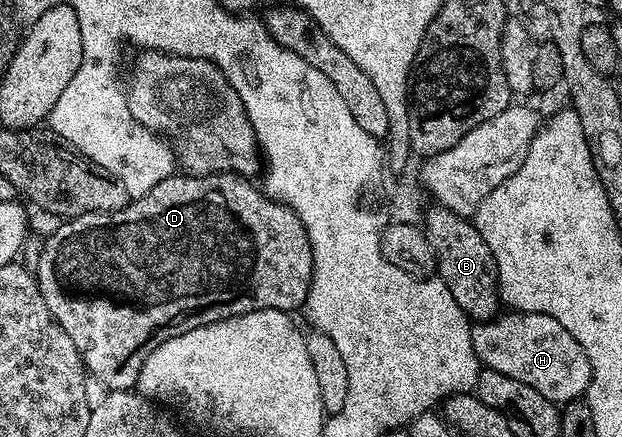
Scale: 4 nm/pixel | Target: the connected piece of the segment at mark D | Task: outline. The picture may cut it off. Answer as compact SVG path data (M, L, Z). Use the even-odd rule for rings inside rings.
M176 172L172 177L154 184L154 188L146 192L146 196L131 199L123 210L115 210L109 214L87 214L61 221L60 227L45 240L44 247L40 250L40 259L37 260L36 267L34 266L42 300L46 300L46 308L50 308L52 319L62 328L62 332L66 332L66 336L70 336L74 348L78 348L85 371L108 390L133 389L146 356L150 356L150 352L154 352L154 348L158 348L166 340L182 336L182 332L190 332L206 324L259 310L292 312L295 306L296 309L303 307L304 301L308 299L308 288L312 283L312 249L300 217L289 206L283 206L275 198L268 197L259 185L251 186L252 182L245 177L232 176L228 179L228 191L224 191L212 186L211 177Z

